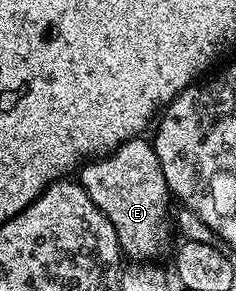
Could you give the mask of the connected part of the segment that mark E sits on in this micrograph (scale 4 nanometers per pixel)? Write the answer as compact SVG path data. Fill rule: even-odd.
M134 138L125 144L121 144L114 152L106 152L104 156L99 156L91 160L84 161L80 165L79 182L83 190L107 214L111 226L115 226L115 234L121 243L122 253L133 262L153 262L170 248L174 243L175 224L171 219L171 210L169 214L169 200L171 193L167 186L167 178L163 178L163 166L159 166L159 158L155 154L152 143L145 138Z

